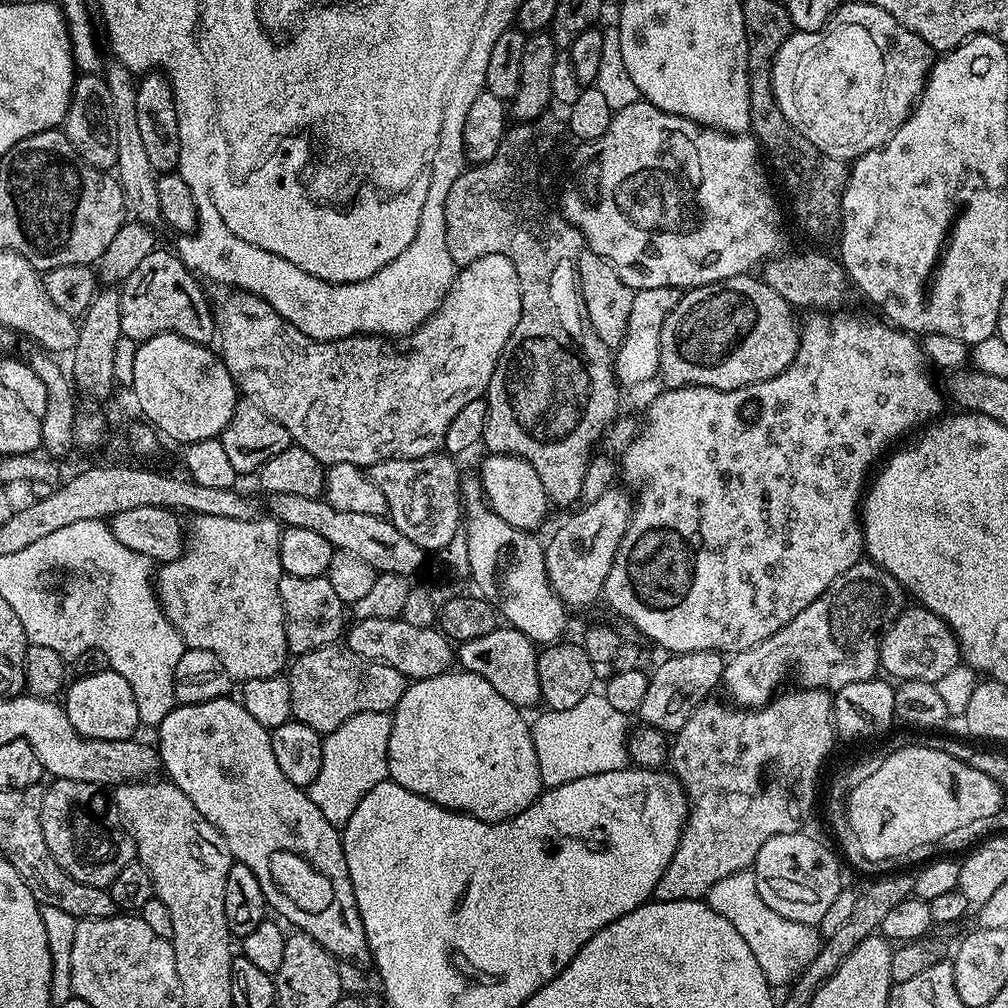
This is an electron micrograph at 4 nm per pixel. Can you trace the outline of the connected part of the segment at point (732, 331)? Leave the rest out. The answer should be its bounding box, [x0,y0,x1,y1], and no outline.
[658,274,801,392]

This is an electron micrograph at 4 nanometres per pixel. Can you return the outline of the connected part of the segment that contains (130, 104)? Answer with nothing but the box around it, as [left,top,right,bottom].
[102,62,161,226]

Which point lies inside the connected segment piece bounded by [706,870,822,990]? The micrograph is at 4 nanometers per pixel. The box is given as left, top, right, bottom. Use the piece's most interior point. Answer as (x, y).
(783, 947)

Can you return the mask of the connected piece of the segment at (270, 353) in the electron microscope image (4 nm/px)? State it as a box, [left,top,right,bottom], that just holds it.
[215,254,522,470]

